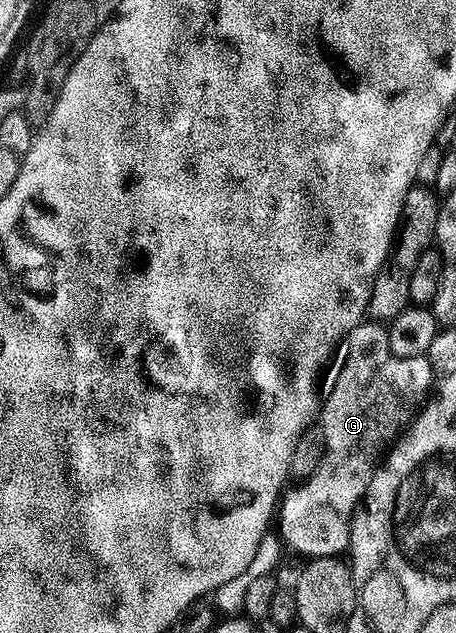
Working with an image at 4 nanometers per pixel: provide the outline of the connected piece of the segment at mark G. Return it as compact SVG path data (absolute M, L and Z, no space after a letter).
M364 320L351 329L345 339L346 350L347 359L331 391L328 394L326 391L321 402L321 425L327 445L325 456L310 477L296 485L299 486L296 490L288 489L282 495L277 510L277 533L280 539L286 545L288 542L297 553L307 554L308 559L339 556L348 549L351 520L369 488L369 480L375 474L389 444L394 443L410 426L433 390L433 371L429 359L426 356L402 358L393 353L389 348L387 326L382 322Z

